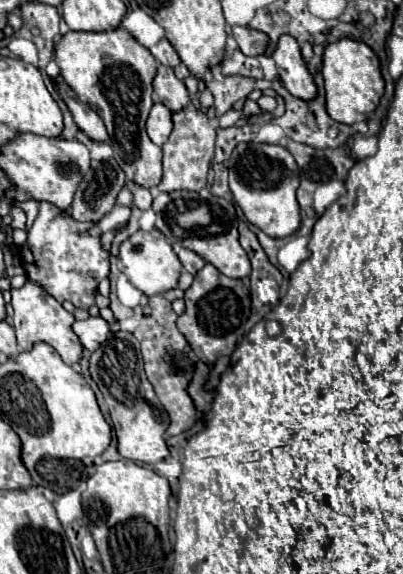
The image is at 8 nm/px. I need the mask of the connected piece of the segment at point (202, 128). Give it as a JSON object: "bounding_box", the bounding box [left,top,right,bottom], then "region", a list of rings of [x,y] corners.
{"bounding_box":[159,105,215,191],"region":[[[189,105],[181,113],[173,113],[173,131],[163,145],[163,181],[159,191],[201,191],[207,183],[207,173],[215,155],[215,129],[207,115]]]}

